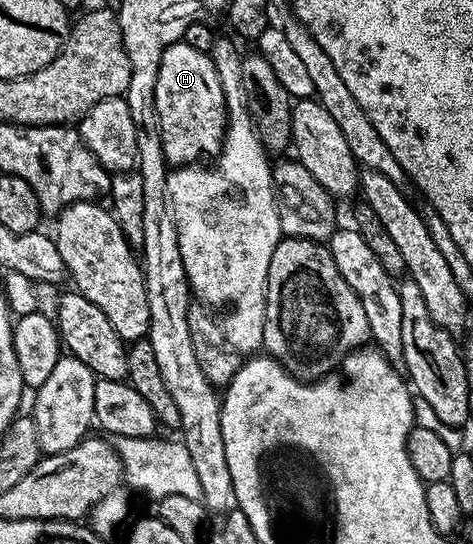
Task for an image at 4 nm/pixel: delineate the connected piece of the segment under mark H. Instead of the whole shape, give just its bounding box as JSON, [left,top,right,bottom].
[154,39,228,167]

